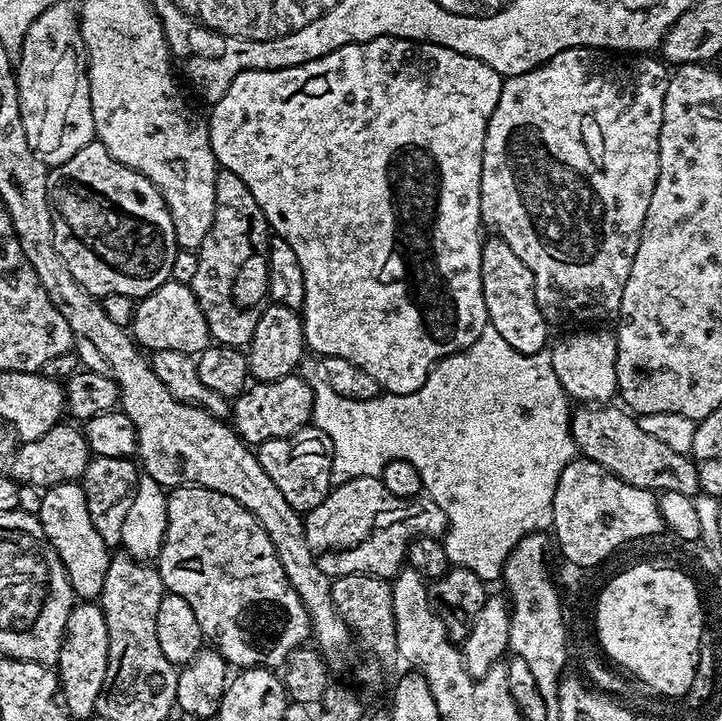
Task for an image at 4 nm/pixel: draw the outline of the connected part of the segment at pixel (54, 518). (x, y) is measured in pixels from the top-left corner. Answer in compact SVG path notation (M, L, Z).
M83 483L55 484L52 488L43 489L43 494L42 506L38 513L42 530L66 570L73 593L81 601L95 601L102 590L102 582L106 582L110 549L106 542L102 542L102 534L94 530L94 522L86 506Z

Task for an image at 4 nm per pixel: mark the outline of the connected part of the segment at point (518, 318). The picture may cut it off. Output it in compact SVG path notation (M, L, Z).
M499 238L485 239L480 249L480 273L482 274L482 294L488 311L488 322L522 354L534 354L545 351L549 343L550 325L544 319L542 310L536 301L534 274L526 267L526 262L506 246Z

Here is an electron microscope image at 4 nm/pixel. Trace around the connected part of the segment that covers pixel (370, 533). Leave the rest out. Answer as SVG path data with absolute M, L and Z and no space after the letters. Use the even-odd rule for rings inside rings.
M363 476L336 484L327 498L314 510L304 516L306 542L310 542L310 550L316 555L316 565L322 574L330 578L346 574L366 574L367 576L395 577L405 567L408 555L408 544L419 536L443 537L448 531L448 516L427 494L398 498L386 490L379 476Z

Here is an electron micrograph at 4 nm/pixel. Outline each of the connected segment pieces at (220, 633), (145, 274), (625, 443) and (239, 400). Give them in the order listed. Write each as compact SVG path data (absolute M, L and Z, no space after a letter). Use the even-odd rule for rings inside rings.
M195 486L173 488L168 492L166 534L158 567L165 589L190 602L190 610L194 610L194 618L198 618L198 626L202 626L205 641L237 669L279 669L287 663L288 655L311 637L312 623L306 606L302 606L298 590L290 586L266 530L262 530L254 514L226 494Z
M93 142L82 146L82 150L78 150L78 154L74 154L74 158L55 165L49 171L48 205L52 211L52 221L54 222L54 246L58 246L58 254L62 254L62 262L66 262L70 274L74 274L74 278L78 278L80 285L91 296L103 298L110 294L126 294L133 298L143 298L149 296L154 290L158 290L158 286L162 286L170 279L172 267L174 266L174 254L178 249L176 239L174 238L174 222L168 213L166 202L162 198L160 191L141 172L136 172L130 166L126 166L122 162L115 160L110 154L110 150L106 150L104 144Z
M580 406L577 412L575 409L571 413L572 437L577 453L585 460L598 462L598 466L622 478L622 482L630 482L632 486L657 494L697 495L700 492L697 461L691 455L683 456L678 454L678 450L670 450L670 446L665 446L659 438L646 434L631 411L612 407Z
M293 374L277 380L261 380L248 387L230 404L230 420L249 446L293 436L300 428L309 427L312 419L312 385L303 375Z

